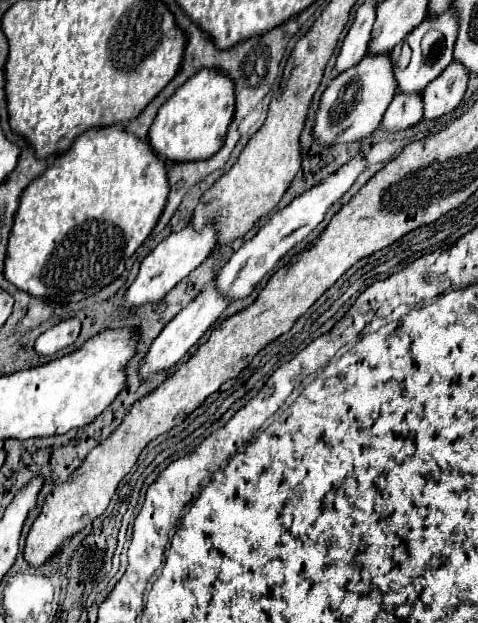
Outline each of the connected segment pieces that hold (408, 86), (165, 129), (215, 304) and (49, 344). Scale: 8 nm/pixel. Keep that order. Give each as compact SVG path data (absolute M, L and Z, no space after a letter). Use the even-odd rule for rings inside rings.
M450 7L444 15L436 17L436 19L424 19L400 45L396 45L396 49L392 51L390 59L392 65L398 61L400 51L404 45L410 47L412 57L408 67L398 69L394 65L394 77L396 77L396 93L402 95L422 95L424 87L428 87L428 83L432 83L432 79L436 79L436 75L440 75L440 71L444 71L444 67L448 67L448 63L452 61L452 47L454 47L454 39L456 39L456 13L454 7Z
M204 69L192 75L164 103L150 127L148 141L152 149L168 161L200 161L212 157L222 145L236 107L234 83L216 69Z
M206 285L200 295L186 307L180 311L180 315L176 315L162 331L160 335L152 341L152 345L148 347L146 355L144 355L144 361L140 363L138 367L138 377L140 377L140 383L152 379L156 373L166 373L170 371L174 365L178 365L178 361L188 353L188 349L192 345L196 345L196 341L216 323L216 319L220 317L220 313L228 307L228 301L224 301L216 289L212 289L214 285Z
M66 319L66 321L60 321L58 325L50 327L48 331L44 331L38 339L36 339L36 345L34 349L40 353L40 355L54 355L66 347L70 347L78 335L80 335L80 319Z

